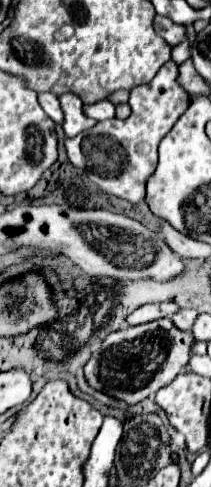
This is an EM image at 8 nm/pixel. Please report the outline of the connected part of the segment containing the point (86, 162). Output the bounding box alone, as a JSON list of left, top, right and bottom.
[64,60,190,204]

